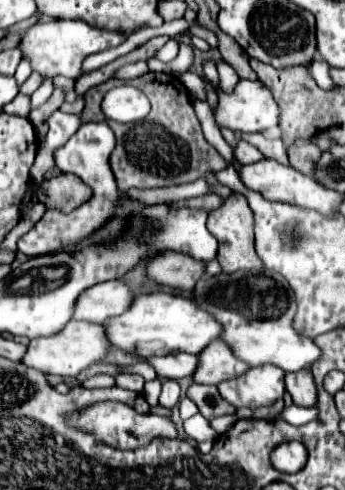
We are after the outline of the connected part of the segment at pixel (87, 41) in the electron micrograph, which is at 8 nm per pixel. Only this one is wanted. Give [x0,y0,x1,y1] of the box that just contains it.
[18,19,126,79]

